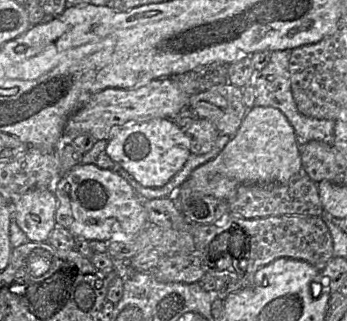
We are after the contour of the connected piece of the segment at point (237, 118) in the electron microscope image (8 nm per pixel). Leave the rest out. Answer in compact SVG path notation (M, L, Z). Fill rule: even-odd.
M230 83L191 95L189 108L198 119L210 120L220 135L229 137L236 134L248 111L243 103L242 89Z

